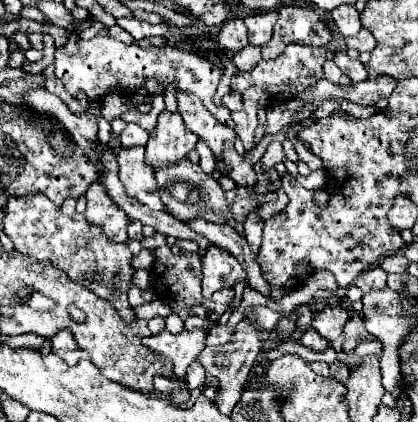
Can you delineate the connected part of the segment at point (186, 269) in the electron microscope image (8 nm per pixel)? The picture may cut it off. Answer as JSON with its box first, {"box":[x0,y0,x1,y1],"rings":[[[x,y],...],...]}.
{"box":[149,245,233,321],"rings":[[[163,245],[163,247],[155,249],[155,255],[157,255],[157,261],[155,261],[155,265],[151,269],[151,277],[149,277],[151,289],[163,303],[167,303],[173,309],[173,313],[177,313],[183,321],[191,315],[199,315],[209,321],[217,321],[225,313],[227,305],[233,299],[233,289],[223,289],[223,291],[215,293],[211,299],[205,299],[201,295],[201,259],[197,253],[181,251],[179,255],[173,255],[171,247]]]}

